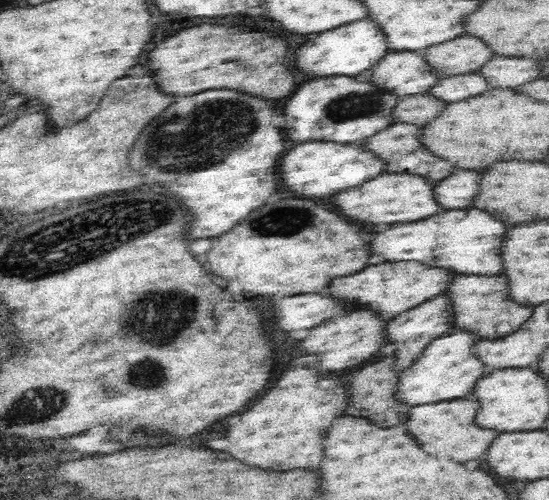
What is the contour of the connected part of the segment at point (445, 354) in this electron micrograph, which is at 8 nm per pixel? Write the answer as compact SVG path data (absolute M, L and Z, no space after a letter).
M462 331L448 332L427 342L420 350L420 354L414 358L414 362L410 362L398 373L398 382L394 386L394 396L392 396L394 401L400 405L417 407L466 396L472 384L487 372L484 370L484 365L472 355L474 343L470 333Z

